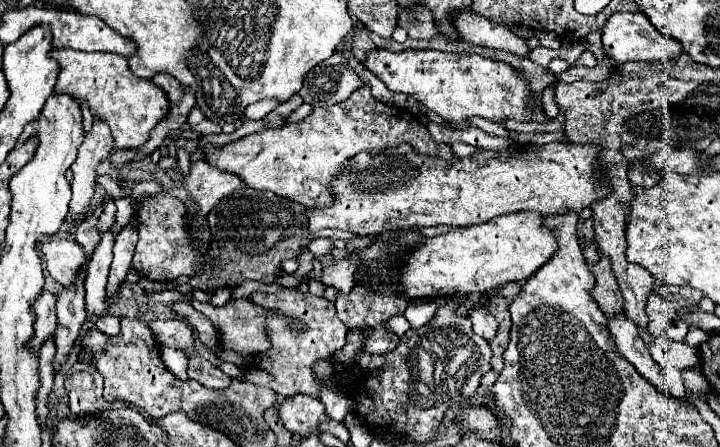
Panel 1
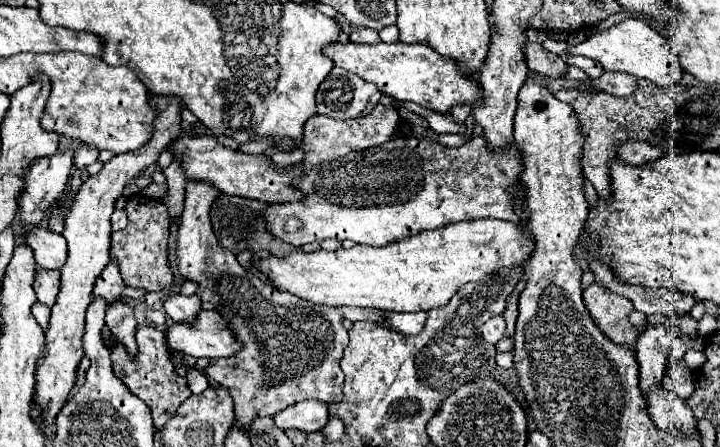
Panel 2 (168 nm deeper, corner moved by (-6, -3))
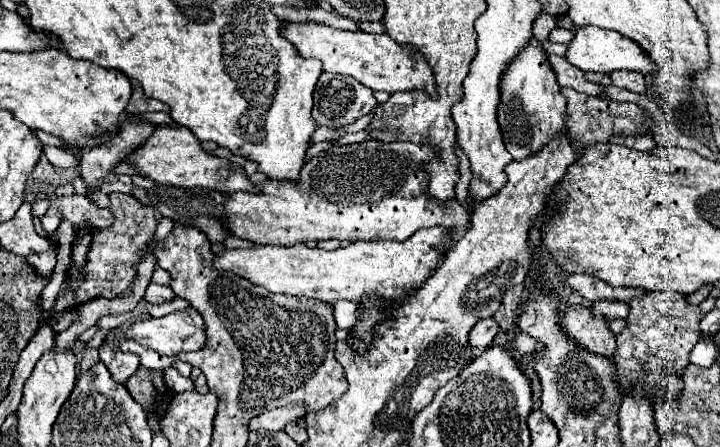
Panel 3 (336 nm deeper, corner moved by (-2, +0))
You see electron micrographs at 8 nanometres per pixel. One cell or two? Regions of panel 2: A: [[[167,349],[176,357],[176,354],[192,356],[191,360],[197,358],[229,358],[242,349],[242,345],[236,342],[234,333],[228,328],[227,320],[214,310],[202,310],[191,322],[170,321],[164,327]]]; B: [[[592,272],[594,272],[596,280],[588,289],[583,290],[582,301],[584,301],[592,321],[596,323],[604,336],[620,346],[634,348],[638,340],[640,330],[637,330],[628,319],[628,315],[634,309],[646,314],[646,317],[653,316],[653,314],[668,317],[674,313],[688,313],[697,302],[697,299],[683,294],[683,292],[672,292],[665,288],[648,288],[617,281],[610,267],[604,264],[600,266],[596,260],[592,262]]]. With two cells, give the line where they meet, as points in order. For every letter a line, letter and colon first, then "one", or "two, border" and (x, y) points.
A: one
B: two, border (595, 281), (611, 292), (623, 295), (634, 308)

